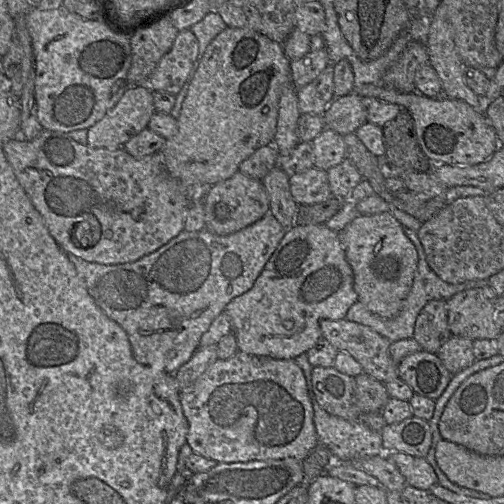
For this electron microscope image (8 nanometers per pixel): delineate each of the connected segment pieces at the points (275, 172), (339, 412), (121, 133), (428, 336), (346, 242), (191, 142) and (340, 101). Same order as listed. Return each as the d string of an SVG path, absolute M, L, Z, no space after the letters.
M275 166L262 181L269 197L269 213L286 229L296 224L299 206L290 190L290 177Z
M313 367L311 377L313 393L323 410L347 421L358 421L361 413L355 405L355 377L343 374L334 367Z
M148 85L130 86L118 103L87 129L87 145L92 148L121 148L148 128L155 113L152 90Z
M429 301L416 319L413 338L423 350L438 353L441 346L451 336L447 317L447 301Z
M391 212L359 215L339 232L346 259L353 271L353 287L362 303L371 313L385 319L396 317L404 306L418 268L416 247L407 237L402 224Z
M227 27L219 33L208 45L199 68L189 86L188 93L182 103L182 108L177 118L177 133L171 138L166 139L165 145L158 152L161 154L170 175L178 182L199 182L210 186L231 178L239 171L240 164L256 150L274 144L279 112L280 86L291 81L291 61L286 56L281 43L275 42L267 36L248 28Z
M351 93L334 98L322 117L325 129L333 130L341 136L349 136L367 122L367 109L364 99Z

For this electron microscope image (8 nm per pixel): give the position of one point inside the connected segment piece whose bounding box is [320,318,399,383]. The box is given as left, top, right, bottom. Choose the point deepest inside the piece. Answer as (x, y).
(370, 349)

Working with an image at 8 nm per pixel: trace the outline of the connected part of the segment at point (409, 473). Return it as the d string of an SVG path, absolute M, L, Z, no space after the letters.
M383 452L399 469L406 484L423 490L431 490L438 483L432 466L423 457L402 452Z

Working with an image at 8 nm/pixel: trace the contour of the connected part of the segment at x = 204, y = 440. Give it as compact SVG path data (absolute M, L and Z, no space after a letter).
M240 351L226 360L217 358L191 386L181 390L180 402L188 422L186 441L192 452L217 463L285 458L303 461L318 444L306 380L294 360L256 356Z

